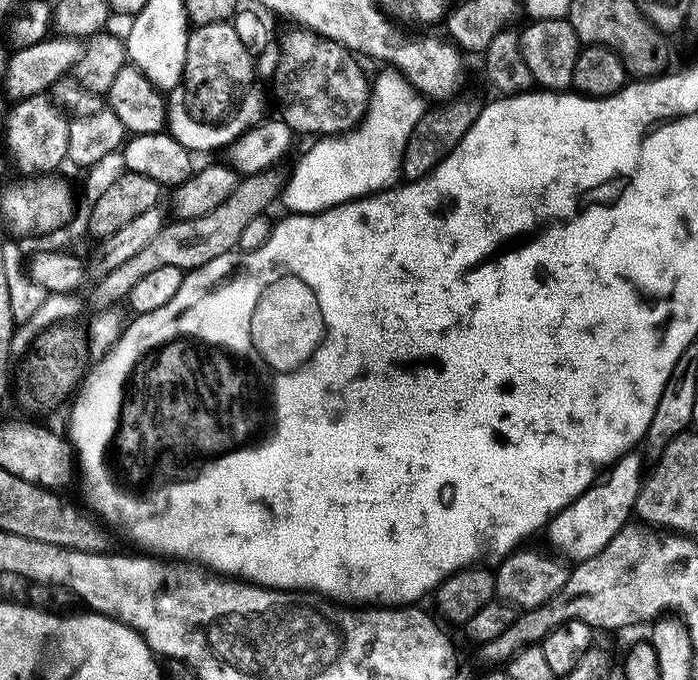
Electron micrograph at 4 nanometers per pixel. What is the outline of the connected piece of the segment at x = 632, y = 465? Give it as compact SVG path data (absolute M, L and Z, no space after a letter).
M635 451L627 452L607 469L608 477L605 480L603 477L586 489L573 504L557 512L548 521L546 533L553 544L565 552L563 555L569 561L579 562L598 554L608 545L610 538L614 538L614 534L618 534L618 530L622 530L622 526L632 519L642 477L646 472L646 464L644 468L643 462L636 455Z

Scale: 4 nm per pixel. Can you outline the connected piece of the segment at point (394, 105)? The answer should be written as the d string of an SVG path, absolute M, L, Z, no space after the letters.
M384 70L370 92L370 105L362 125L353 133L337 138L320 138L316 144L296 164L292 177L286 180L282 188L282 204L292 214L315 214L325 212L328 208L336 208L340 204L348 204L362 196L371 196L383 192L385 188L395 185L400 176L400 163L406 150L406 142L410 134L416 130L426 111L425 97L413 88L405 76L392 70Z

